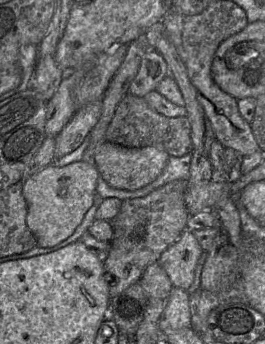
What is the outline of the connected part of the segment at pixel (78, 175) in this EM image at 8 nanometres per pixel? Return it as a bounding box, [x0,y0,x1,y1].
[22,160,99,247]

